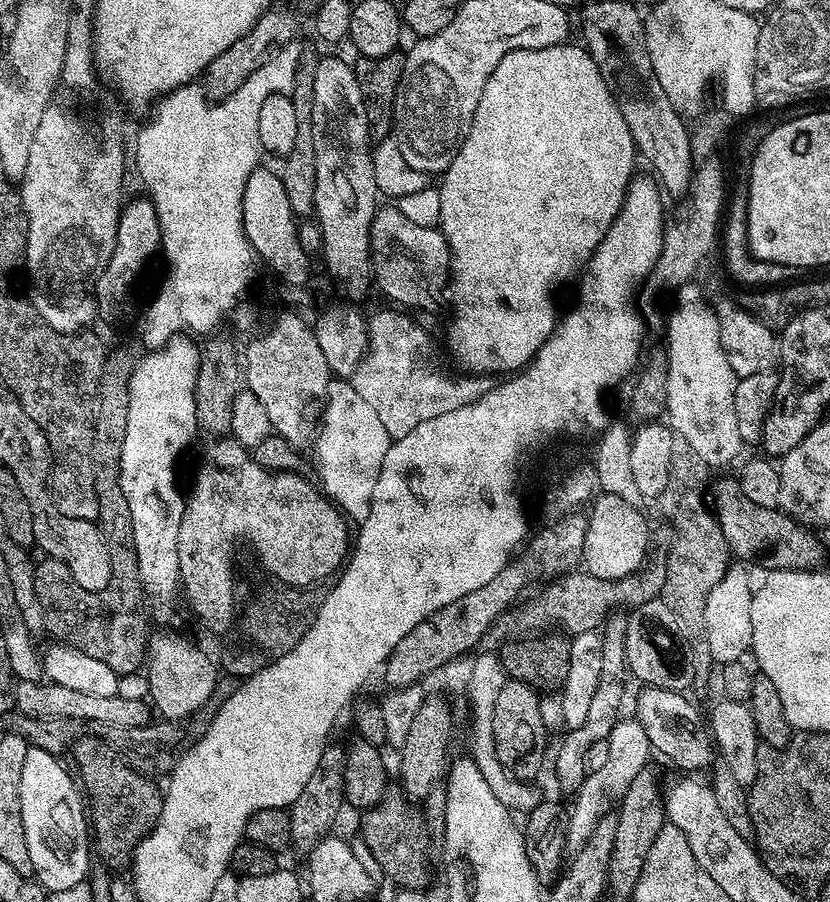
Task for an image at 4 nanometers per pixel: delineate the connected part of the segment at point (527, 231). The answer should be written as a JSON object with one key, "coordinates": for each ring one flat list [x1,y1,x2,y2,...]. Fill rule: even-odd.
{"coordinates":[[565,42,545,48,515,48,510,54,506,54,506,58,502,58,502,62,498,62,498,66,494,66,494,74,490,74,486,90,482,90,482,98,478,98,478,110,474,110,474,122,470,126,468,137,464,139,454,162,450,162,450,166,442,173,441,180,444,181,439,181,438,184,442,198,442,214,438,227,444,233,452,255,450,300,452,296,452,308,456,311,456,317,448,324,448,348,452,351,453,358,464,364,463,371,468,374,515,374,531,364,558,323,552,291,567,280,575,281,587,268,606,230,610,230,614,218,620,212,628,186,637,171,636,143,626,126,626,118,622,118,622,110,616,105,616,97,606,86,587,47,572,43]]}

